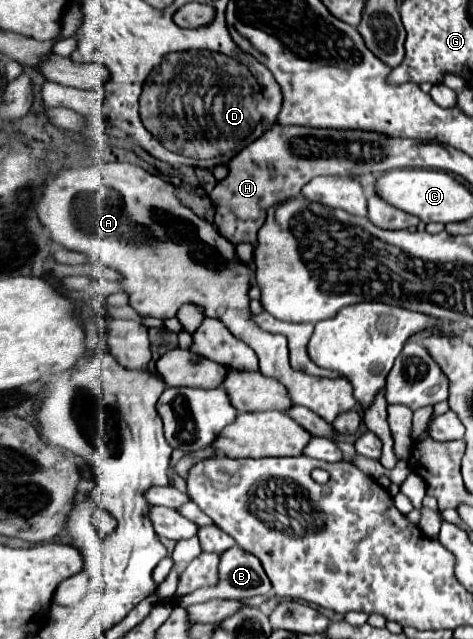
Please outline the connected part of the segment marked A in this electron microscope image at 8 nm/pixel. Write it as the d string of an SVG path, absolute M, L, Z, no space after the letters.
M104 163L94 167L64 169L54 179L44 183L44 193L36 213L44 229L50 233L52 241L64 245L70 251L84 253L92 261L102 261L108 267L120 271L120 285L128 293L130 305L140 315L170 319L176 317L178 309L184 303L198 305L204 309L204 317L214 317L222 321L234 337L242 339L250 349L254 349L254 353L258 355L260 371L268 377L276 377L278 381L282 381L296 405L310 407L328 423L332 423L342 411L356 407L356 399L352 395L352 385L348 379L312 377L290 367L286 337L262 331L252 319L248 297L254 273L252 267L236 257L234 245L226 237L222 237L210 221L198 217L192 209L178 201L178 197L174 195L174 187L168 181L160 179L158 175L150 175L142 167L130 163Z

